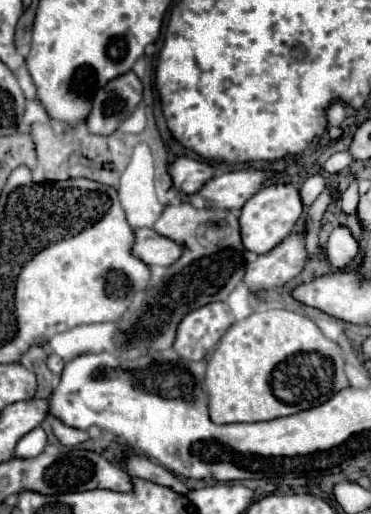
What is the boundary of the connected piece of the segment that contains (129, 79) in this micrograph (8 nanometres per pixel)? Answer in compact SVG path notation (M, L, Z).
M127 72L119 76L119 80L111 80L111 84L95 94L93 110L85 122L85 128L91 134L113 134L119 124L135 112L141 100L143 84L135 72Z

